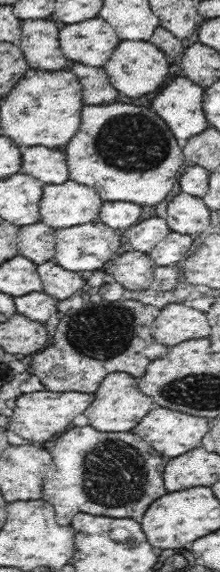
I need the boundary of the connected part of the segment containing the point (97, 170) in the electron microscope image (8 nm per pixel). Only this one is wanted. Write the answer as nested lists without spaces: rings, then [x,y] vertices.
[[[107,104],[107,106],[85,106],[81,112],[81,128],[67,144],[65,154],[69,178],[91,186],[104,201],[131,202],[143,206],[157,206],[167,198],[177,180],[177,170],[185,160],[182,148],[167,123],[149,108],[133,104]]]

